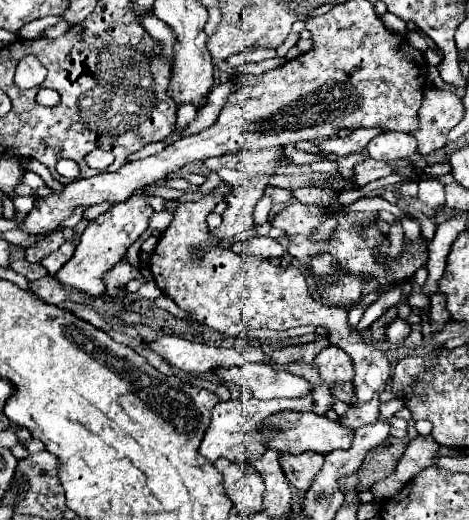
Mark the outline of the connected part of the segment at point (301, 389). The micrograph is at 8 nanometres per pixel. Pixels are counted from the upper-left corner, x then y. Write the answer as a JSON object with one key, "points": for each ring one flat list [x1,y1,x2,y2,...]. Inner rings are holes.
{"points":[[249,362,243,366,215,368,211,372,223,382,233,382,245,386,255,398,301,398,309,392,309,382,301,376,295,376,287,370,273,370,271,364]]}

